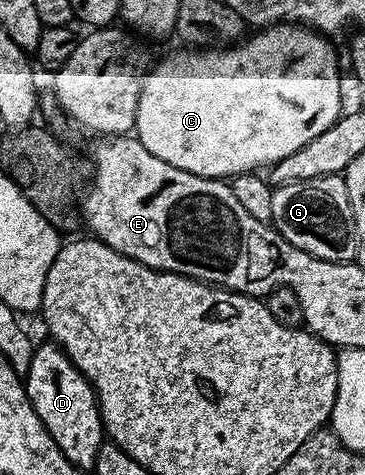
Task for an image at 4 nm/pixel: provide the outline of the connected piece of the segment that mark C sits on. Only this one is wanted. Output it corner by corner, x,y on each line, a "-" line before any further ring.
287,21
255,30
253,34
255,35
251,39
246,37
221,49
182,49
186,51
178,51
175,55
168,56
163,61
162,67
155,66
147,74
136,109
134,131
137,139
144,145
144,149
148,149
148,153
156,153
160,161
168,161
168,165
176,165
176,169
184,169
200,177
226,181
233,176
243,175
246,171
257,172
262,169
258,167
265,168
267,165
276,164
290,154
296,153
296,149
304,149
304,145
308,145
312,137
320,137
324,129
328,129
343,115
342,79
338,76
338,55
330,44
333,42
327,36
319,34
310,26

